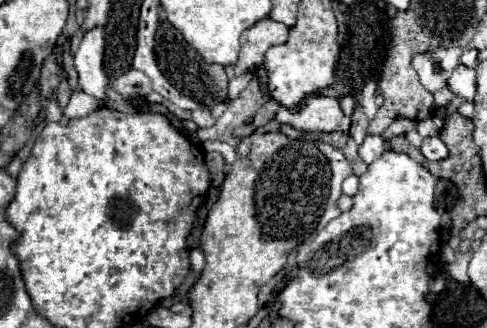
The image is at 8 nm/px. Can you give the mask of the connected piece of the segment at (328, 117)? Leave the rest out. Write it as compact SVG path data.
M317 94L309 96L303 108L299 108L297 112L281 106L275 118L281 124L289 124L301 132L333 132L339 126L343 112L337 98L327 98Z

